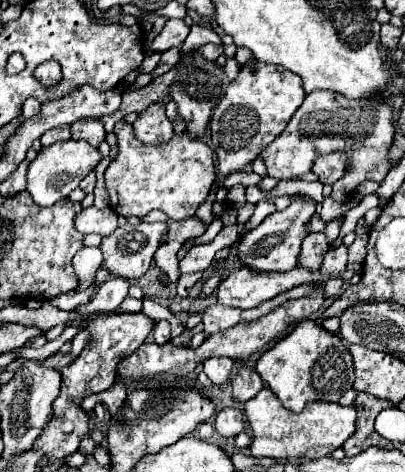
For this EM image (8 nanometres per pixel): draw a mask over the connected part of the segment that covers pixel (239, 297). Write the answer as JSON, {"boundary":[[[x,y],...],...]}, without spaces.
{"boundary":[[[240,268],[222,280],[216,290],[216,302],[222,306],[248,310],[294,286],[328,278],[320,271],[308,272],[300,268],[294,268],[288,274],[256,274],[248,268]]]}

